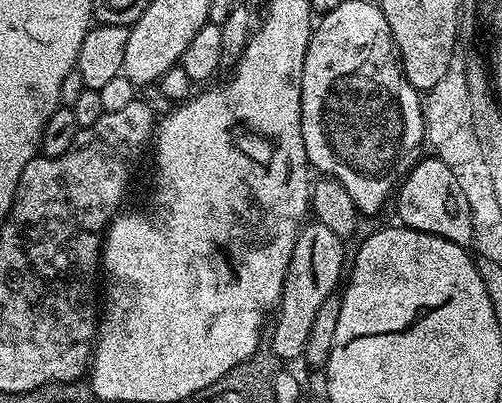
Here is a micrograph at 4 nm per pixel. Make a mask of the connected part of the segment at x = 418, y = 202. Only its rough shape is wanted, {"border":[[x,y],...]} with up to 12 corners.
{"border":[[420,160],[396,191],[401,226],[472,244],[461,181]]}

